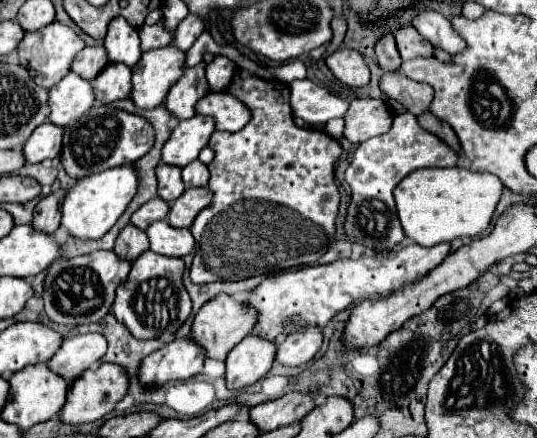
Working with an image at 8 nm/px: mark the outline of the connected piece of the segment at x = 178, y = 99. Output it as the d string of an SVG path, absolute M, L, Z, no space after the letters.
M200 62L192 68L186 68L184 74L180 76L180 80L170 88L170 92L164 100L164 106L178 120L192 118L196 102L210 92L204 68L206 68L204 62Z

